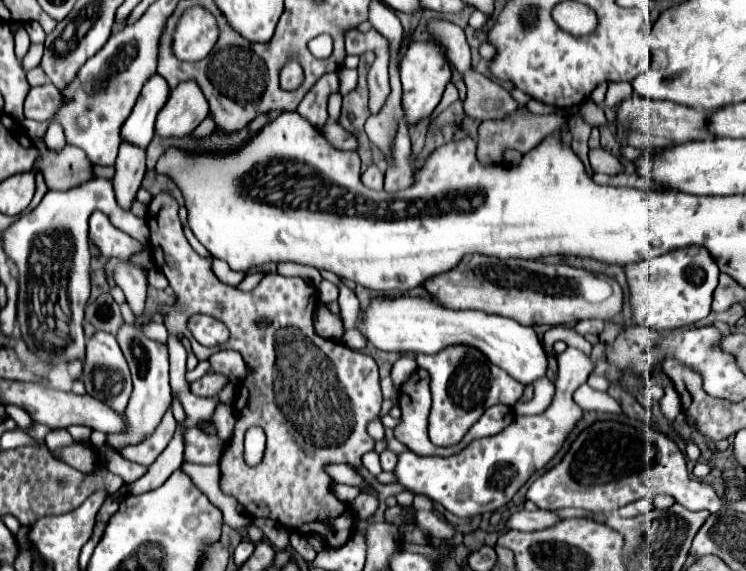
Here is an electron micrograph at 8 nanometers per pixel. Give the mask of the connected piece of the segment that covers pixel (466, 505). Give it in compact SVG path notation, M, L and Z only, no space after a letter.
M568 347L558 355L558 377L554 381L556 393L544 413L516 417L504 431L492 437L476 439L464 447L464 451L452 457L420 457L412 451L400 453L394 469L398 483L414 493L438 501L446 511L458 517L474 517L478 513L496 511L498 507L506 505L536 471L548 465L548 461L562 449L578 421L582 421L584 413L574 403L572 393L588 379L592 369L594 363L586 353Z

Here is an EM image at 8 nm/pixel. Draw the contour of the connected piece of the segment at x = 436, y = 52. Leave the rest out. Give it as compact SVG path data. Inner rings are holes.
M436 39L428 41L412 41L412 45L406 49L406 53L400 59L400 79L404 87L404 97L402 97L402 107L406 113L406 123L414 125L422 117L430 117L436 105L442 99L442 93L446 85L452 79L452 65L448 59L444 59L444 51L440 49L442 45Z

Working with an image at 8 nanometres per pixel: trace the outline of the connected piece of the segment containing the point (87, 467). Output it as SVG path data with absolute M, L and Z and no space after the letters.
M74 443L66 449L54 451L54 457L60 457L60 461L68 463L70 467L74 467L78 471L86 471L86 473L92 471L94 463L96 463L96 455L92 453L92 449L86 445L80 445L80 443Z

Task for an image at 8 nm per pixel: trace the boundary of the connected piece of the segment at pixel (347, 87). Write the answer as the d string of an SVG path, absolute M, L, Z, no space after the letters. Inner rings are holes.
M342 67L342 69L338 71L338 79L340 79L340 93L342 93L342 95L350 93L350 91L356 87L356 81L358 81L356 69L346 69L346 67Z

